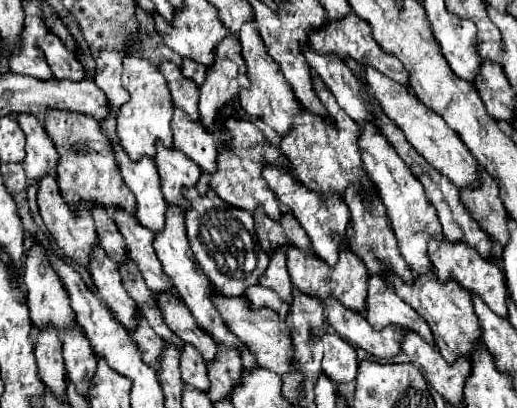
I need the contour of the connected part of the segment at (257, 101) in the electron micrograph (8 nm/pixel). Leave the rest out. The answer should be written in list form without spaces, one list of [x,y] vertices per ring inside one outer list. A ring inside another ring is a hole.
[[[247,21],[241,25],[239,31],[239,41],[241,41],[241,57],[245,61],[247,67],[247,79],[249,79],[249,87],[243,87],[239,93],[239,101],[243,111],[247,111],[249,115],[259,115],[267,121],[267,125],[277,131],[281,137],[285,137],[285,133],[289,133],[289,113],[293,113],[293,109],[297,109],[297,99],[293,97],[293,89],[291,85],[285,81],[279,65],[265,53],[265,45],[253,25],[253,21]]]

